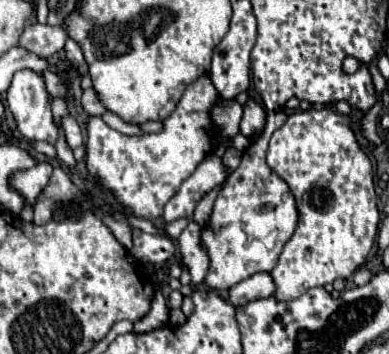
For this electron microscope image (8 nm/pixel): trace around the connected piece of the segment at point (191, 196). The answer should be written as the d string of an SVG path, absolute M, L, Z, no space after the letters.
M215 154L205 156L197 170L181 184L179 192L165 204L165 220L189 218L197 202L211 192L217 184L225 180L225 170L221 170L221 158Z

